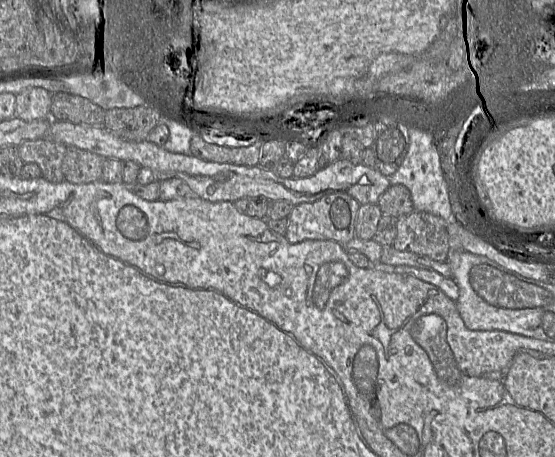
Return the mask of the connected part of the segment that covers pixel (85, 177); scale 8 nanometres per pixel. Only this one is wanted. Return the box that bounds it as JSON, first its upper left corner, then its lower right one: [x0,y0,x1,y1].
[61,147,104,184]

